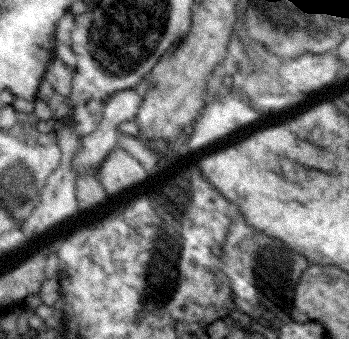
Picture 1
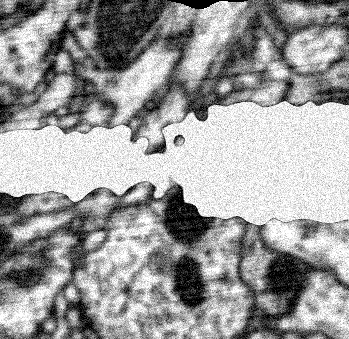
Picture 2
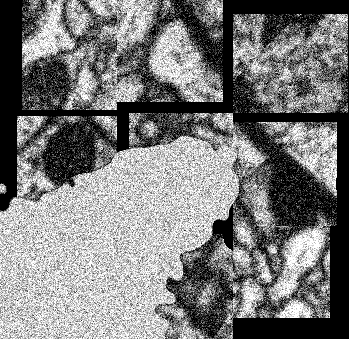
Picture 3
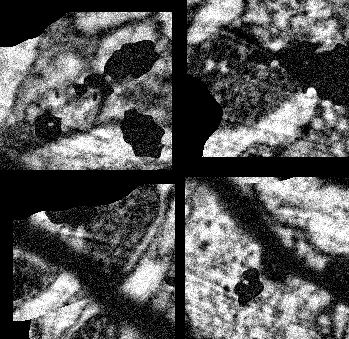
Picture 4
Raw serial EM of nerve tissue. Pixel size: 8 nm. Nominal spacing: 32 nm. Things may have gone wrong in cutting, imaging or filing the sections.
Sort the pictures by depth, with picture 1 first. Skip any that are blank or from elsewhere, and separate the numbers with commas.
1, 3, 4, 2

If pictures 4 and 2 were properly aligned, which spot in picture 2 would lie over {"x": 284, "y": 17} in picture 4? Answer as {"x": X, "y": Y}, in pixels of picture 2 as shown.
{"x": 29, "y": 218}

